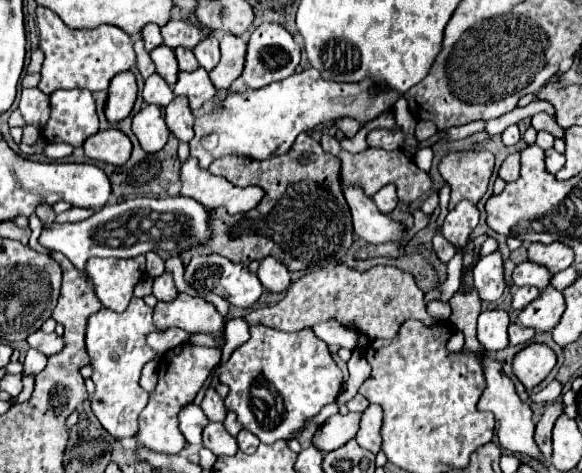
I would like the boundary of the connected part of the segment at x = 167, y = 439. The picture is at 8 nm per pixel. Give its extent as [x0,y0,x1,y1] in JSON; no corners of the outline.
[139,344,221,454]

